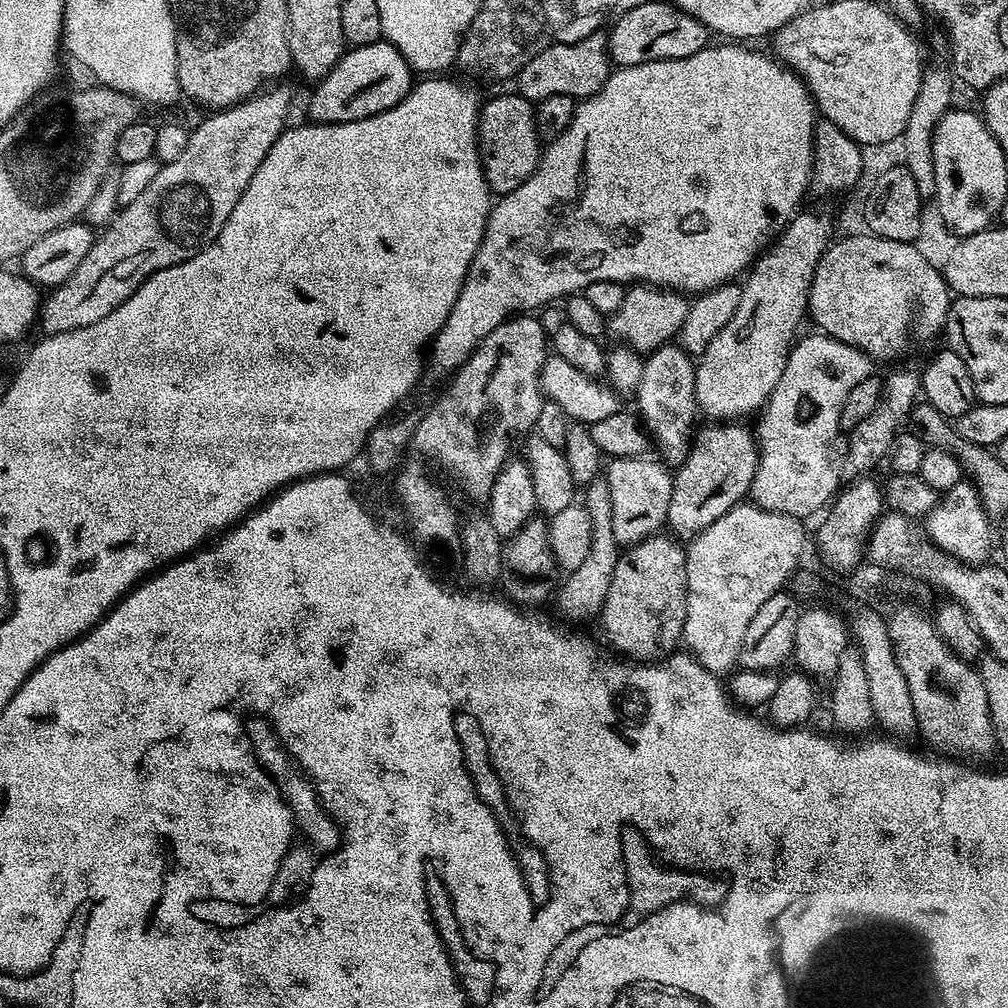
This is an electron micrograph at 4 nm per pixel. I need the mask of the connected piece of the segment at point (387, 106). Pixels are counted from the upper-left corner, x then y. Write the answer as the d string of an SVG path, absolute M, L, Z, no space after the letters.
M383 38L349 47L324 79L313 87L316 89L308 100L307 119L317 124L341 124L390 110L412 91L412 76L414 70L404 55Z

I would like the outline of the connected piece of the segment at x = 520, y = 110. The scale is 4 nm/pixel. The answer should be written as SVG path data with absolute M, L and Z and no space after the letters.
M519 94L496 96L493 100L483 101L478 125L480 161L489 189L497 197L518 190L518 186L522 186L522 182L526 182L526 178L536 172L542 155L540 140L542 136L538 131L533 101Z

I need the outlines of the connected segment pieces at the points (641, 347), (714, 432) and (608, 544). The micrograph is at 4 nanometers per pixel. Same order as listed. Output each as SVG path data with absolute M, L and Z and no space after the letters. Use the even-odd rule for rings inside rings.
M636 282L625 291L622 306L618 306L618 310L607 317L606 328L620 339L617 341L635 348L641 354L647 354L669 343L675 337L672 335L675 332L677 335L683 329L689 303L689 297L674 288Z
M712 422L709 425L701 432L699 429L698 439L689 447L688 457L675 469L672 477L673 492L666 524L680 538L696 537L752 491L760 457L753 429L748 429L744 422Z
M604 478L592 480L582 492L582 506L590 514L592 522L592 541L590 554L574 571L567 573L555 593L554 601L560 607L564 616L573 616L576 620L584 620L587 616L595 617L604 607L604 599L614 578L615 566L622 553L621 545L614 538L614 526L611 525L611 496L610 486ZM584 496L584 500L583 500Z

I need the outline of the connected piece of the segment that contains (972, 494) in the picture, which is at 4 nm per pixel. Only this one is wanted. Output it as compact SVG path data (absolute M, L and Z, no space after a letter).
M965 478L950 486L947 492L937 499L934 510L923 517L922 527L928 539L947 552L961 560L965 566L975 566L985 563L988 556L994 552L994 536L992 540L992 524L988 511L982 506L982 498L978 494L976 485Z

